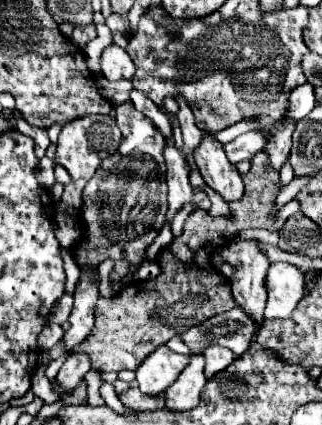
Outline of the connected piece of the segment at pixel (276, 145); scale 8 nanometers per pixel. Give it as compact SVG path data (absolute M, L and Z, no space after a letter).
M285 122L285 126L279 128L279 130L275 130L273 136L269 138L269 146L267 146L269 164L271 164L275 170L279 170L279 168L283 166L283 162L287 160L287 156L289 156L293 130L295 130L295 124Z

